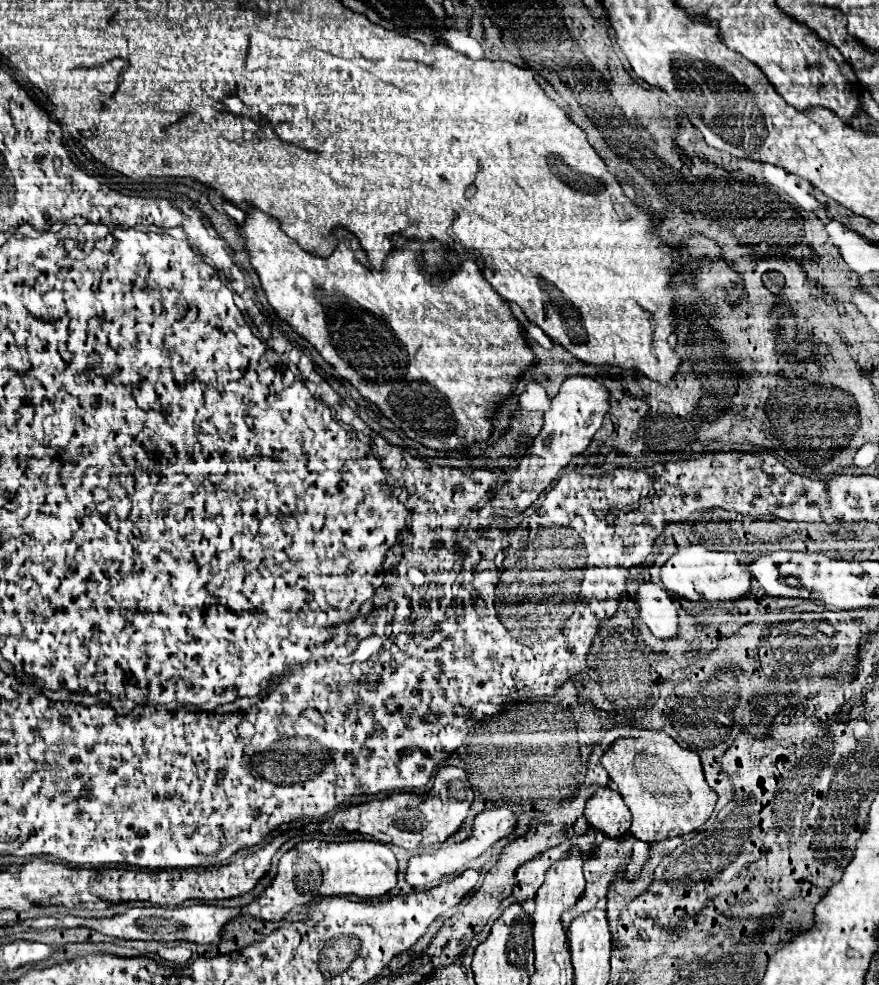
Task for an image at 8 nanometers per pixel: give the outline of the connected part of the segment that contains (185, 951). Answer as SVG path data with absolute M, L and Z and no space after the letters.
M178 945L178 947L162 947L158 951L158 955L160 955L160 959L170 961L170 963L188 963L192 951L188 947L180 947Z

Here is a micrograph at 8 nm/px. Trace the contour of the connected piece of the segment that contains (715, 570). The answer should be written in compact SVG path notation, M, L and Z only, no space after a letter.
M688 545L680 549L672 559L660 567L660 579L672 595L686 601L704 601L710 605L746 599L752 593L750 573L744 569L742 561L734 553L716 553L708 551L704 545Z

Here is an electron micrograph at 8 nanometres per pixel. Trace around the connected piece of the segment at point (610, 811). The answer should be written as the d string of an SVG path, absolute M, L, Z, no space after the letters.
M598 789L586 803L586 819L596 831L612 839L626 835L632 825L632 815L614 789Z

